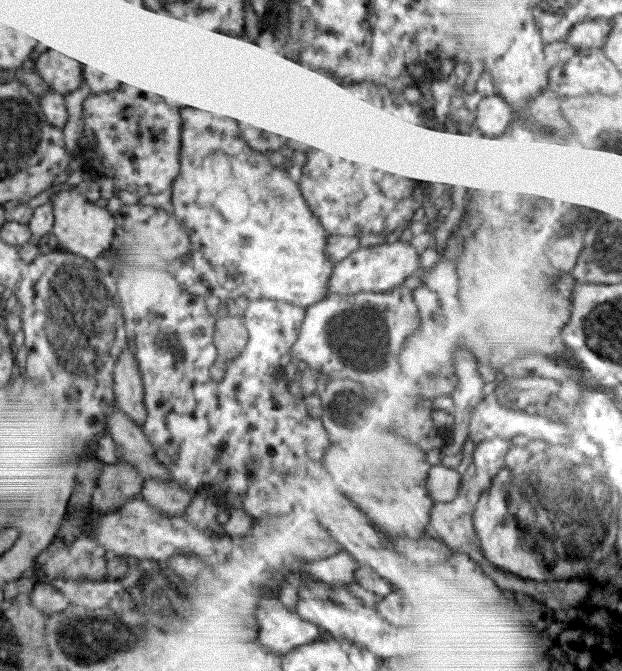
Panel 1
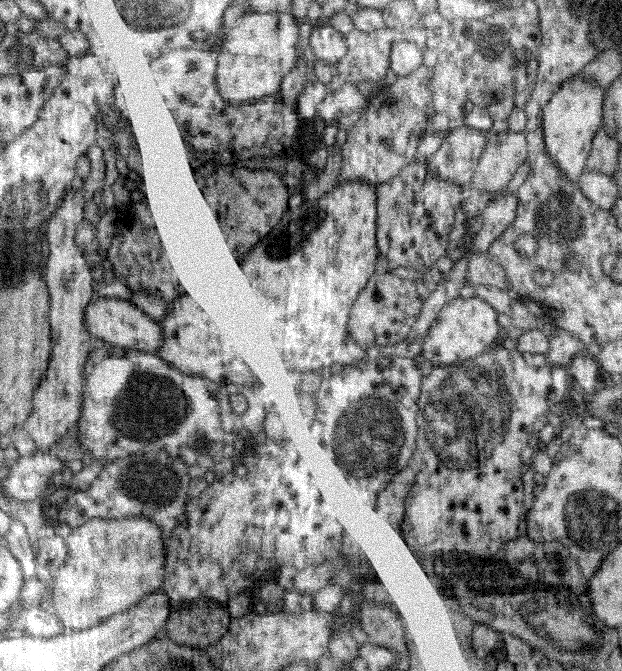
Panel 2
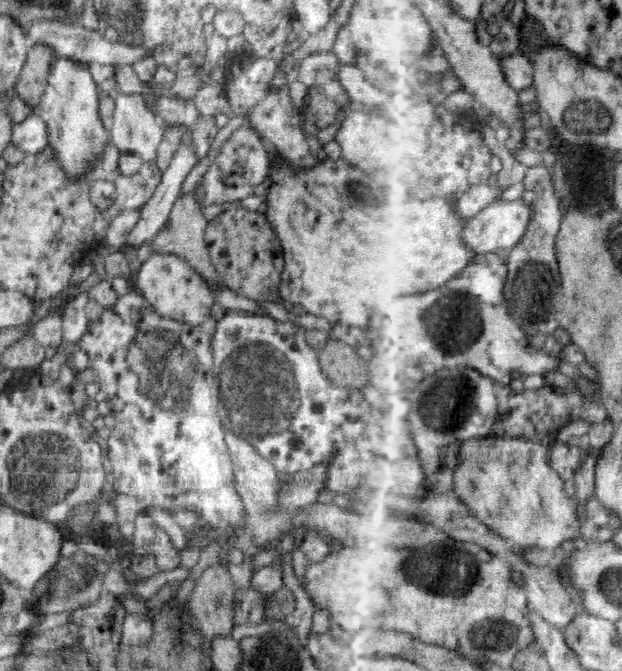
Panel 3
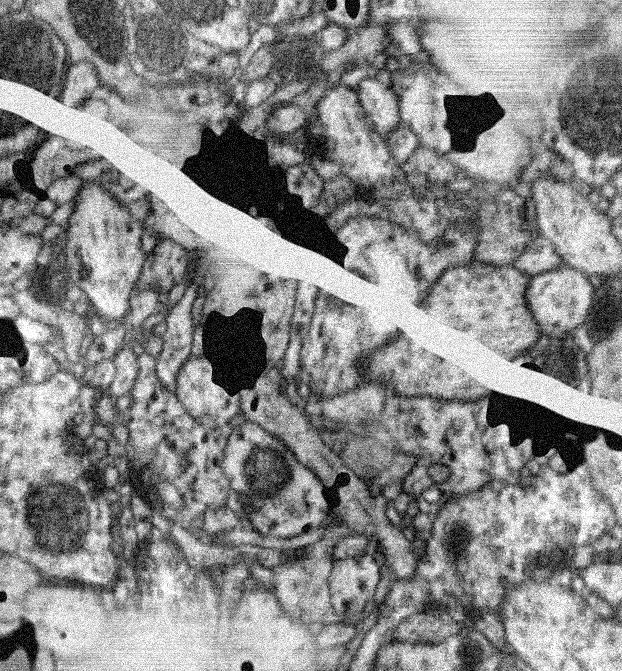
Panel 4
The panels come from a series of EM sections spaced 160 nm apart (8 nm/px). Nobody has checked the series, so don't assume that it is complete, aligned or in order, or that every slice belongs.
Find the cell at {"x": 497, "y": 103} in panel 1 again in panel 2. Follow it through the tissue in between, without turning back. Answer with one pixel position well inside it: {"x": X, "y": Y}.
{"x": 66, "y": 276}

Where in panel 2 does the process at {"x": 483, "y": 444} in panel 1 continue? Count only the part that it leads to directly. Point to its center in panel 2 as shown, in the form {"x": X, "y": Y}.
{"x": 19, "y": 545}

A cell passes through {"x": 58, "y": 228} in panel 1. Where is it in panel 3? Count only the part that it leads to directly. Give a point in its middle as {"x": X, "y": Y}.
{"x": 176, "y": 292}

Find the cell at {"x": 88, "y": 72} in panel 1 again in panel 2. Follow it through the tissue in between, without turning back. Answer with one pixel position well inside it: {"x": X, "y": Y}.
{"x": 454, "y": 162}

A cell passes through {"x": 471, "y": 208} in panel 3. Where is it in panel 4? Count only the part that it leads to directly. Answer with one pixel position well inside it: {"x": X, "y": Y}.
{"x": 540, "y": 257}

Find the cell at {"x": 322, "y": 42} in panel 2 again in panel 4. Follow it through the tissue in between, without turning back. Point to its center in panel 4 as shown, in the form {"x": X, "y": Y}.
{"x": 383, "y": 106}

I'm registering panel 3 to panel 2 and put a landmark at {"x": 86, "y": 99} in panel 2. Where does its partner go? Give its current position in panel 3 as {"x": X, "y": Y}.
{"x": 517, "y": 10}

